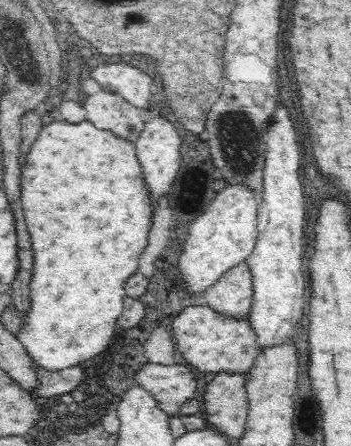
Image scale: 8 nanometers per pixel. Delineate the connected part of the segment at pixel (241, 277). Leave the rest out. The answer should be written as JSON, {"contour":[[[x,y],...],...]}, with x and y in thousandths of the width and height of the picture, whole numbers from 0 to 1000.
{"contour":[[[704,585],[652,603],[573,661],[581,682],[595,682],[644,711],[707,713],[721,670],[721,628]]]}

